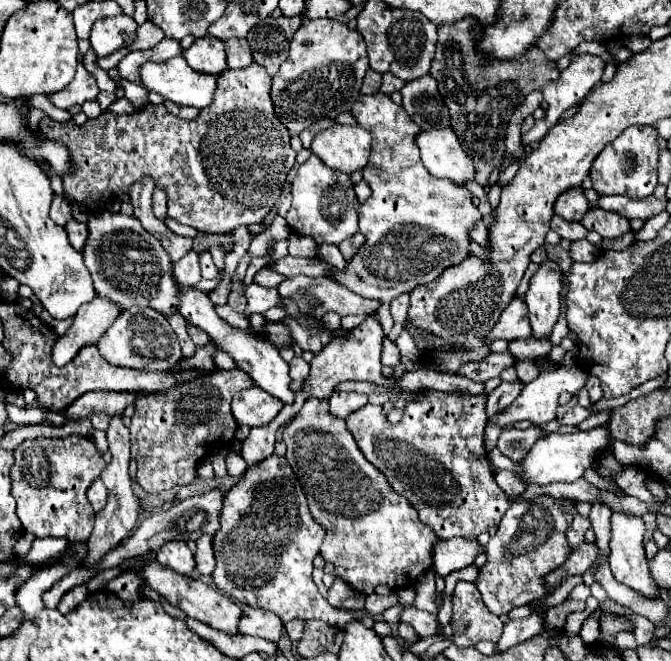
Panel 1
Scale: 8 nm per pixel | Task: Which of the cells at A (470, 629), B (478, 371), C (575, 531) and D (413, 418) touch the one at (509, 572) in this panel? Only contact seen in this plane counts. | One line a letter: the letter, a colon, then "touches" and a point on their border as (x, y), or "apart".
A: touches (483, 600)
B: apart
C: touches (566, 532)
D: touches (503, 514)

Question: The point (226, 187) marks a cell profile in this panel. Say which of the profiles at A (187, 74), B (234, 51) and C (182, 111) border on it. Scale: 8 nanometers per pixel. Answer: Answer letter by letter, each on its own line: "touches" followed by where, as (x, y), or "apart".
A: touches (213, 95)
B: touches (241, 68)
C: touches (180, 116)

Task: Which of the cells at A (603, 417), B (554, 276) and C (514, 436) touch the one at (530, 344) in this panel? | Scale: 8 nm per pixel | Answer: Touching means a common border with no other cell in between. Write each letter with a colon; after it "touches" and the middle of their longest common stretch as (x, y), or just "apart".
A: apart
B: touches (538, 338)
C: apart

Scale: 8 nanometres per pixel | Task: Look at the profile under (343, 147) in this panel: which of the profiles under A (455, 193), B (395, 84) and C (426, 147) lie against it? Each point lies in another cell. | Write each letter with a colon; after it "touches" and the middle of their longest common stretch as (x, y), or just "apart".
A: touches (370, 142)
B: apart
C: apart

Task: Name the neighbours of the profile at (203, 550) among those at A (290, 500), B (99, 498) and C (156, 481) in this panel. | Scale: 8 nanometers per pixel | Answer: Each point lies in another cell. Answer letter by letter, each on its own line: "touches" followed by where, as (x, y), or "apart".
A: touches (213, 554)
B: apart
C: apart

